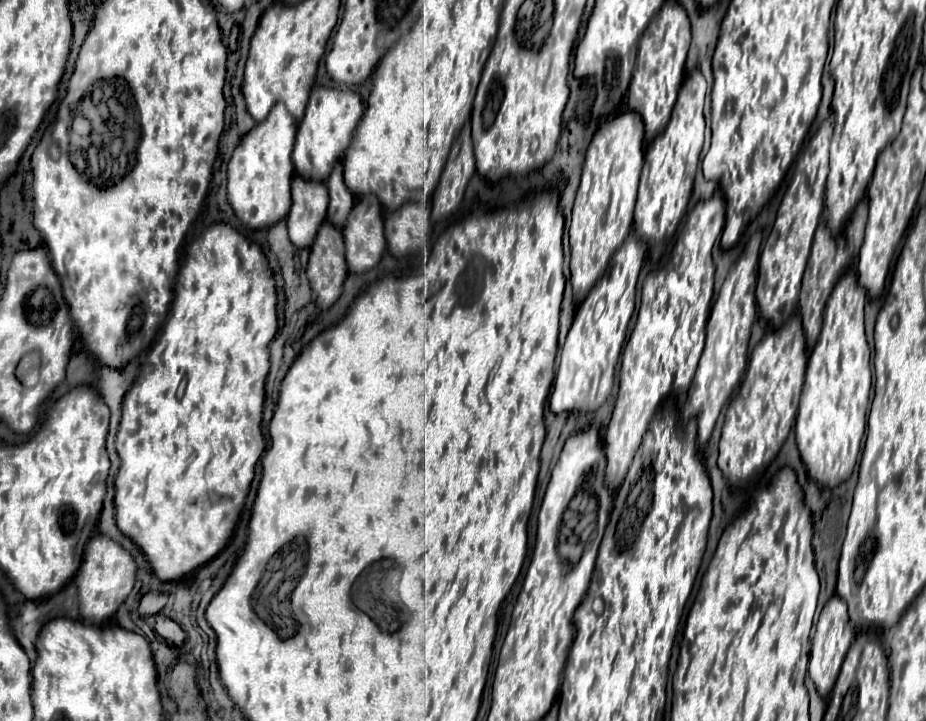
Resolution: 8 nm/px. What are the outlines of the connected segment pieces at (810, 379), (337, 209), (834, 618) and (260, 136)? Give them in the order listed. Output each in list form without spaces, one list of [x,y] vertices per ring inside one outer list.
[[[848,270],[828,298],[824,324],[808,358],[796,416],[796,444],[810,478],[830,488],[852,474],[866,428],[872,372],[870,348],[864,334],[864,304],[866,290],[858,286],[856,274]]]
[[[336,162],[328,180],[326,180],[326,188],[330,194],[330,206],[328,206],[328,220],[336,226],[342,228],[344,226],[344,218],[348,216],[348,210],[352,208],[354,202],[354,194],[348,190],[344,178],[342,178],[342,164]]]
[[[832,596],[820,612],[820,620],[816,624],[816,634],[812,638],[810,662],[808,662],[808,674],[814,680],[818,694],[822,698],[826,698],[828,692],[832,690],[832,686],[838,678],[838,672],[840,672],[840,664],[842,664],[852,640],[854,640],[854,628],[850,630],[850,618],[848,618],[846,602],[840,596]]]
[[[276,102],[266,120],[258,122],[244,134],[228,162],[228,202],[236,216],[250,228],[268,228],[282,220],[290,210],[292,142],[296,136],[296,118],[290,116],[282,102]]]

